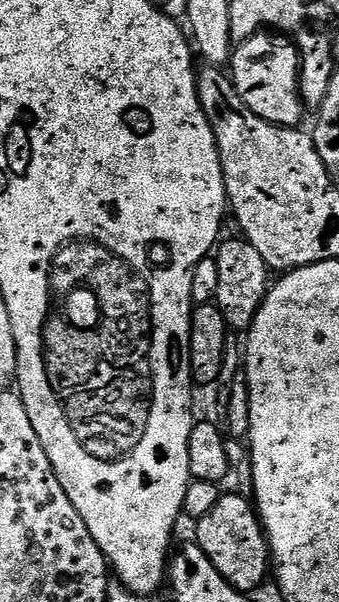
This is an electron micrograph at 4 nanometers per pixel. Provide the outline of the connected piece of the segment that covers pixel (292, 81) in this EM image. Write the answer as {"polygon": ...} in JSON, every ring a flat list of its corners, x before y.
{"polygon":[[263,29,237,44,228,64,228,74,234,80,236,93,264,121,277,127,298,127,304,104,298,93,298,49,285,34]]}

